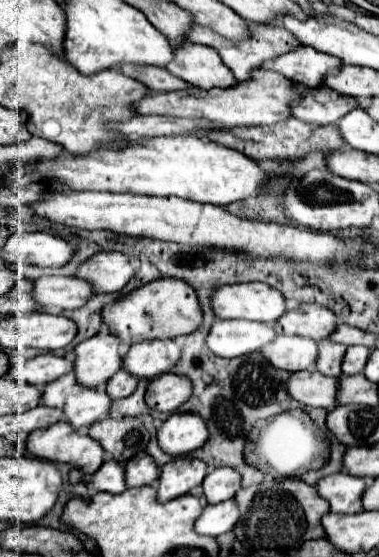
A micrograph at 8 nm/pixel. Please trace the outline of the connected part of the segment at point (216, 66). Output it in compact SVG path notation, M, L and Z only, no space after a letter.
M183 43L173 49L173 59L165 65L169 73L195 87L231 87L237 83L233 73L225 67L219 53L207 45Z

